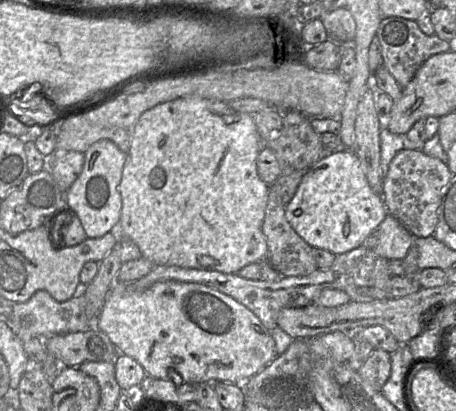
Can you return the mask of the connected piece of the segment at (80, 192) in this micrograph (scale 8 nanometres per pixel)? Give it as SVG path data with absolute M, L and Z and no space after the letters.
M108 139L93 143L84 152L84 165L78 178L65 193L65 201L68 207L78 216L88 238L100 238L110 232L116 224L120 225L122 212L122 197L119 192L119 184L126 161L126 153Z

